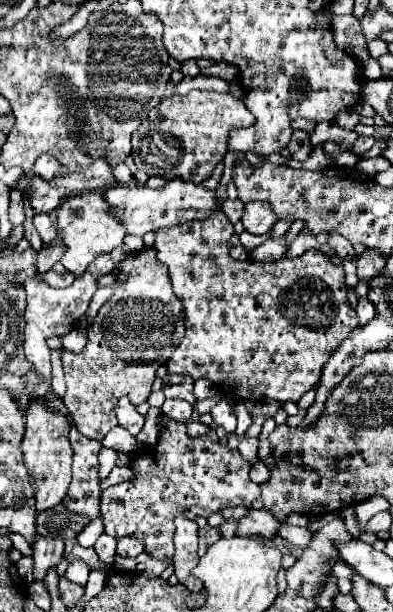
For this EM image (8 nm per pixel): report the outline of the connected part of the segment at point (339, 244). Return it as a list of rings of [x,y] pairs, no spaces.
[[[335,231],[327,233],[327,245],[329,245],[329,247],[335,251],[335,255],[339,255],[341,259],[353,259],[353,257],[355,257],[353,245],[351,245],[345,237],[341,237],[339,233],[335,233]]]

